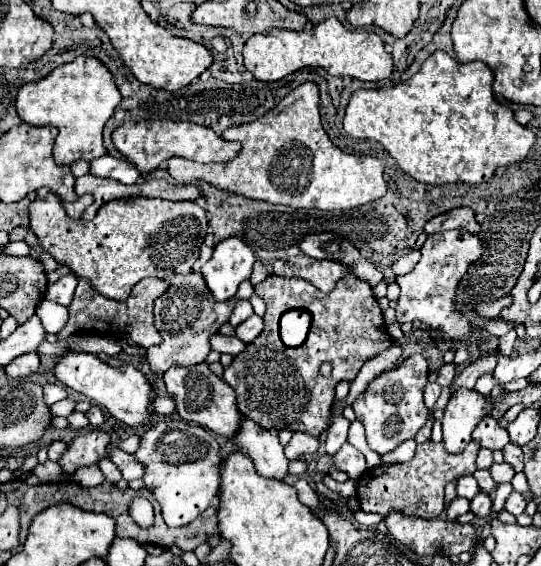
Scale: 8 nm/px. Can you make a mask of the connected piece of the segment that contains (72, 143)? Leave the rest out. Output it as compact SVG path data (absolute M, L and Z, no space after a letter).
M77 57L71 63L59 65L45 79L27 83L17 93L17 115L23 123L33 127L57 127L55 163L73 165L75 161L91 161L107 153L103 145L103 125L119 105L121 95L113 83L107 67L95 57Z

